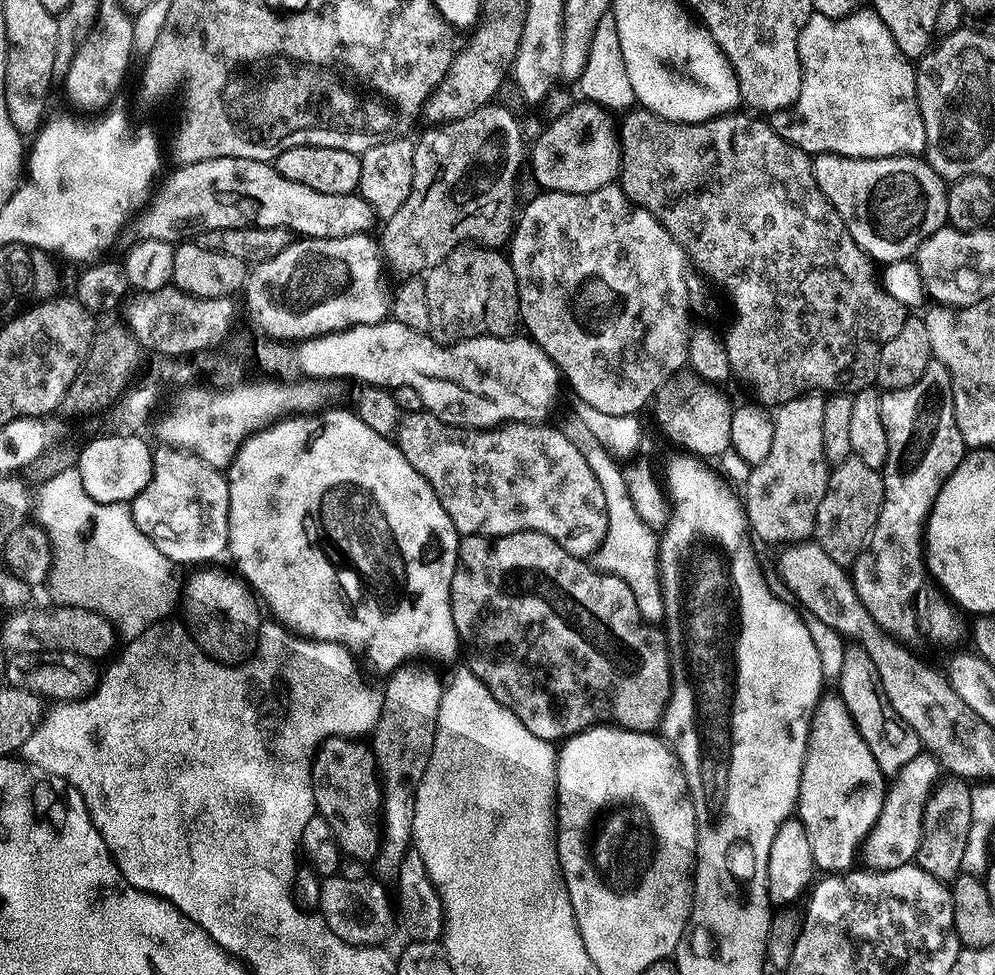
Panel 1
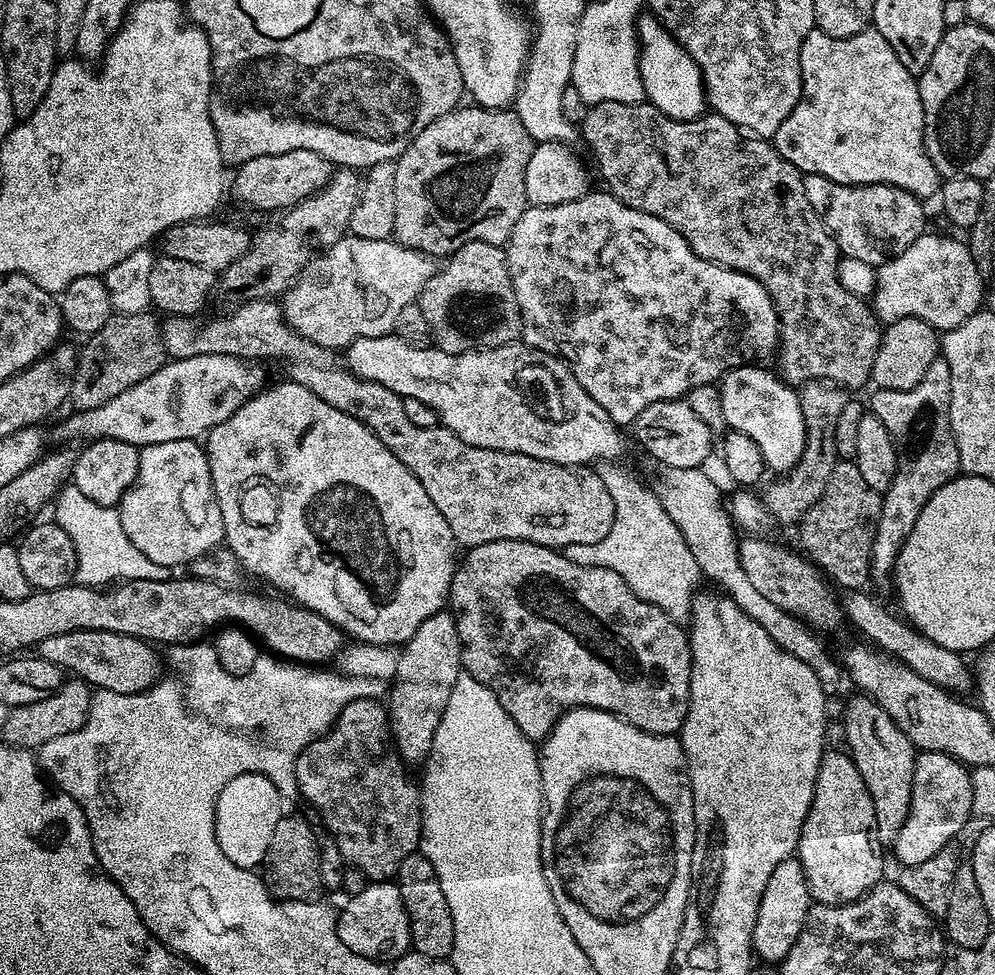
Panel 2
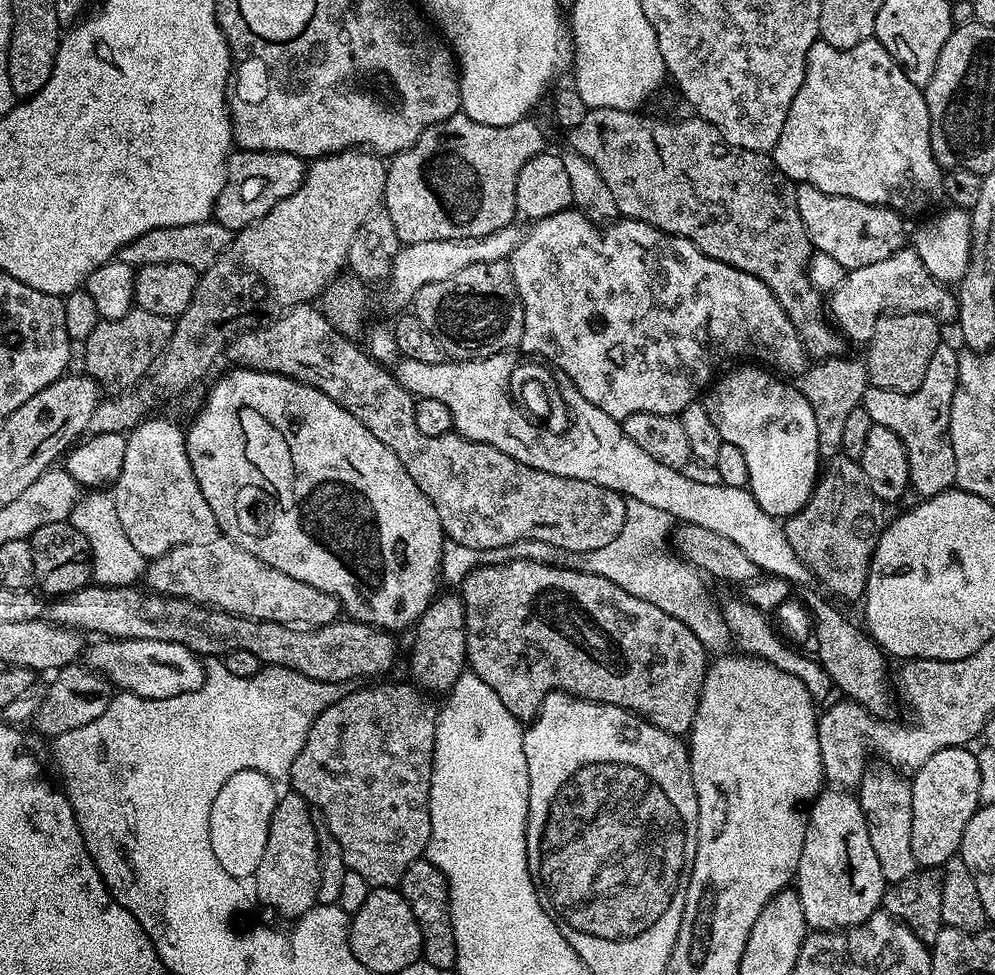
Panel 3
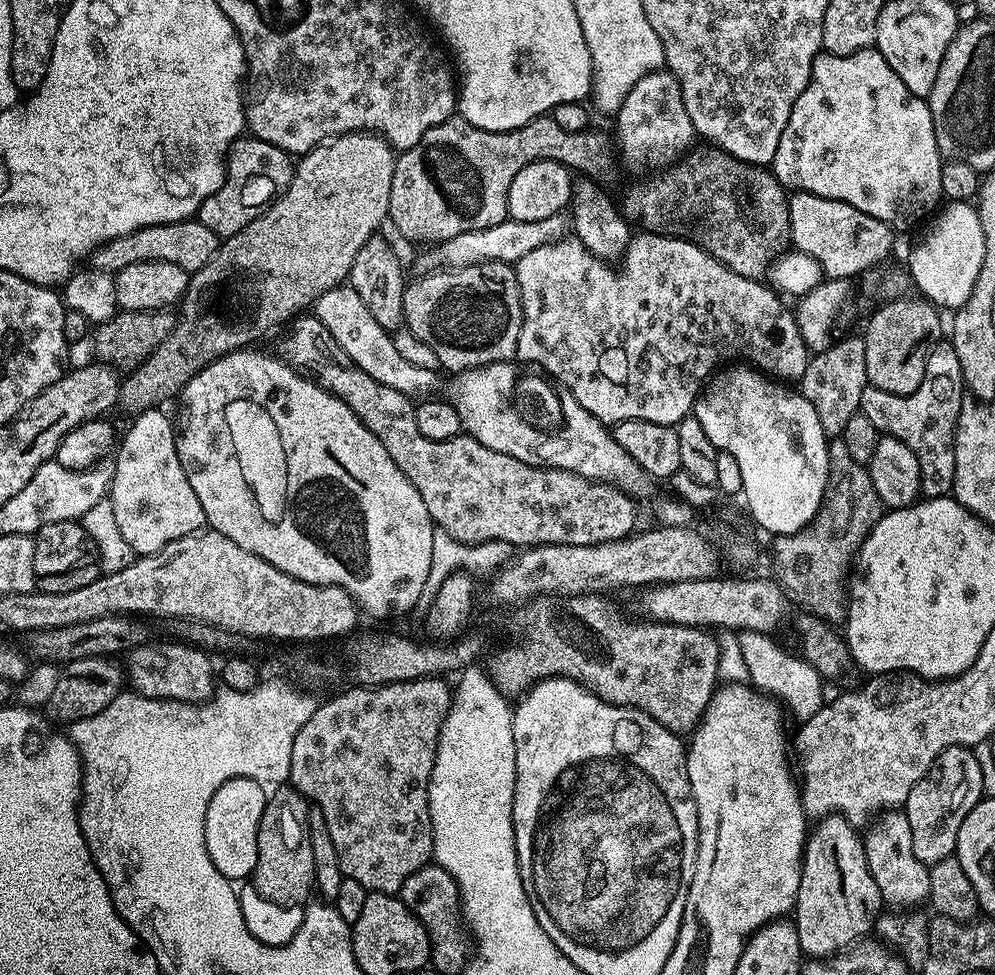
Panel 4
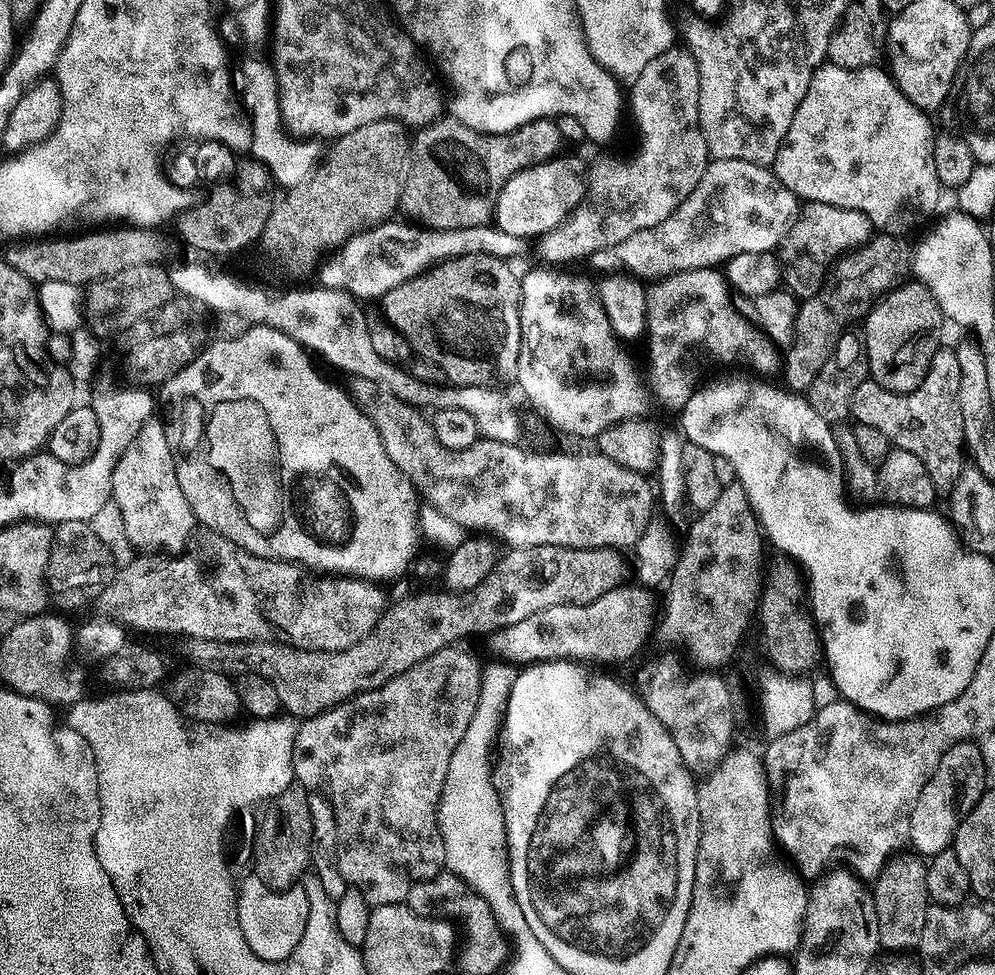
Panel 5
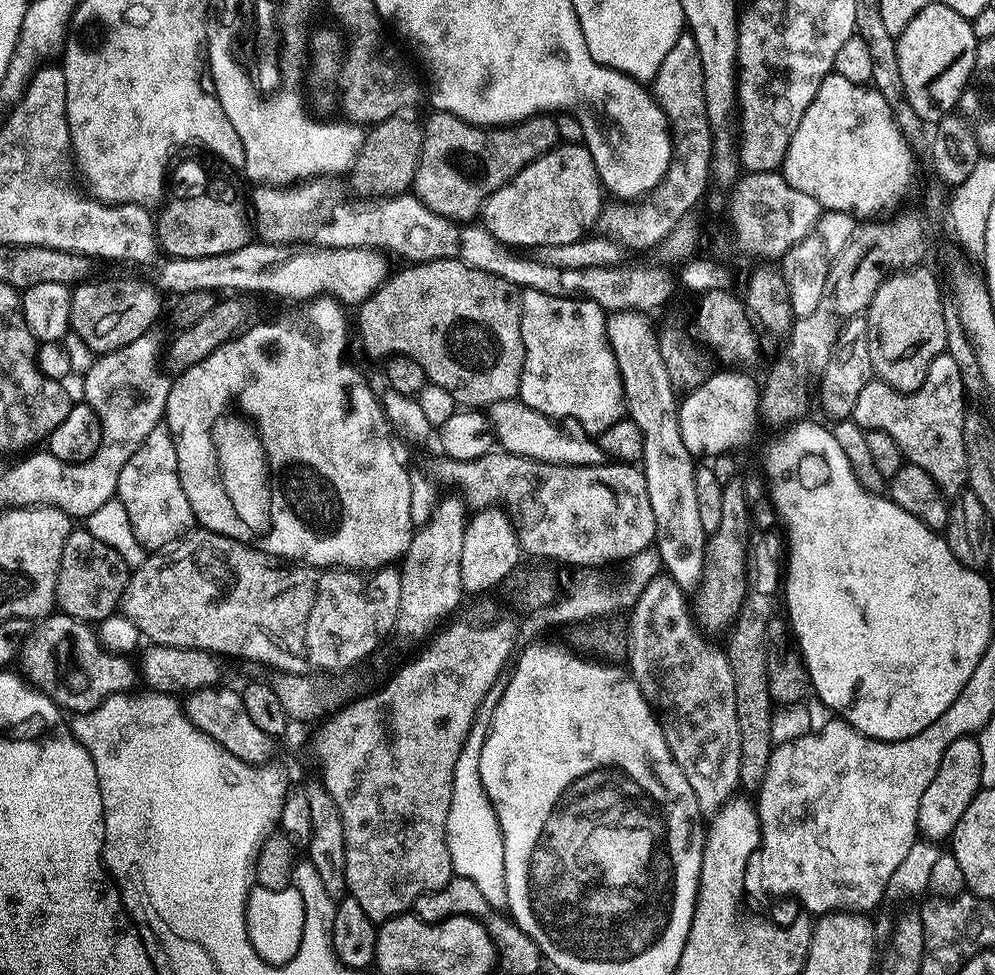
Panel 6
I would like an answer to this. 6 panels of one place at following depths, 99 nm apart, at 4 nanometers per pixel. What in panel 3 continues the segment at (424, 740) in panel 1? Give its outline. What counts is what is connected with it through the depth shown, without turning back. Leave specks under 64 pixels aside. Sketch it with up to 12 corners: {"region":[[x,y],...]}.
{"region":[[437,595],[414,625],[411,679],[447,694],[466,671],[466,614]]}

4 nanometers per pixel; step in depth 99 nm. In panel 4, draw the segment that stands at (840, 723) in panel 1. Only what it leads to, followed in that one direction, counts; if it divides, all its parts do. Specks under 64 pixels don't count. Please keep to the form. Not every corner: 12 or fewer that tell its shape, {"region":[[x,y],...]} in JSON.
{"region":[[827,817],[804,845],[801,953],[831,958],[875,929],[864,841]]}

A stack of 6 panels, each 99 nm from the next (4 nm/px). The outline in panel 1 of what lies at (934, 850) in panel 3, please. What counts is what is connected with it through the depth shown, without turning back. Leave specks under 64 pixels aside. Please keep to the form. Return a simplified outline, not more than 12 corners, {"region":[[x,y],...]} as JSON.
{"region":[[931,754],[895,773],[862,845],[869,869],[915,861],[941,776]]}

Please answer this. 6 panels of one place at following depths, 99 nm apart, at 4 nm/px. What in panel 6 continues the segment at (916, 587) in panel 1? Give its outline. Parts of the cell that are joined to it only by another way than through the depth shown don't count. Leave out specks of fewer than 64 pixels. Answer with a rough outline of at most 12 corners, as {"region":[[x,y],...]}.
{"region":[[930,362],[917,392],[878,379],[850,419],[890,434],[945,497],[968,482],[958,362]]}

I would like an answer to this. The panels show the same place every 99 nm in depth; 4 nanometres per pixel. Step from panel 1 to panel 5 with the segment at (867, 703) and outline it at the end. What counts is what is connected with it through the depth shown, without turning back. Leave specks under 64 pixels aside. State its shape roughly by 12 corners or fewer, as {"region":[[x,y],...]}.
{"region":[[896,854],[872,892],[880,947],[919,945],[926,910],[925,861]]}

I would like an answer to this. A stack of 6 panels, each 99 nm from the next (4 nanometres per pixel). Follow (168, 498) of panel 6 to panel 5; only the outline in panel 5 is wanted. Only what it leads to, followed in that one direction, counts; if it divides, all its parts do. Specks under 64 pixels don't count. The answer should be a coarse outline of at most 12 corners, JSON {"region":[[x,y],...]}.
{"region":[[153,418],[118,458],[111,500],[144,554],[179,554],[198,521]]}

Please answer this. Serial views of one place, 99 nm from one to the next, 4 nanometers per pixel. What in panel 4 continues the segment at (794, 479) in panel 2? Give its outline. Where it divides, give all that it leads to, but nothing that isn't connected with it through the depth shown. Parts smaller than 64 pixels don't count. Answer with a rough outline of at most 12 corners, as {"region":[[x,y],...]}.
{"region":[[863,335],[813,355],[798,381],[843,437],[869,387]]}

